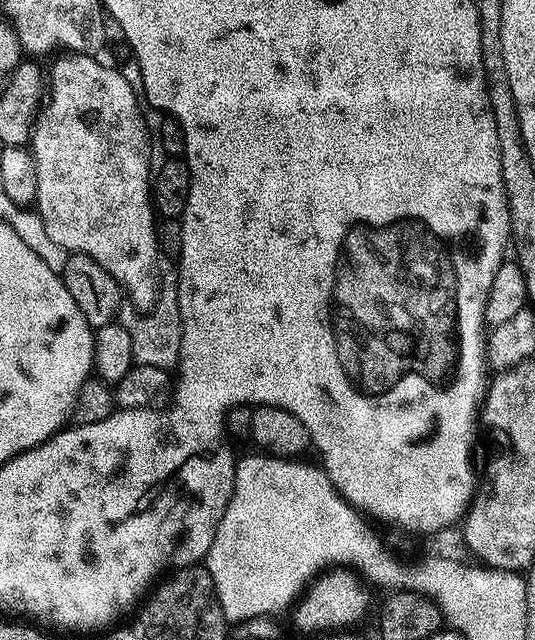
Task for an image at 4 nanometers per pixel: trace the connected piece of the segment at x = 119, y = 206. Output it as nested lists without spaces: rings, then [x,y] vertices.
[[[74,53],[60,54],[60,59],[49,67],[49,94],[39,112],[39,118],[35,121],[35,127],[31,130],[29,140],[29,150],[33,161],[37,165],[37,197],[34,206],[39,212],[41,221],[45,225],[45,233],[57,241],[68,251],[76,255],[88,255],[93,257],[99,265],[118,281],[119,286],[123,288],[126,298],[140,312],[146,313],[154,307],[159,299],[161,290],[161,274],[159,275],[159,239],[155,236],[155,219],[157,212],[153,206],[151,198],[151,185],[153,182],[153,172],[151,170],[151,158],[149,157],[149,145],[153,138],[148,131],[143,120],[143,107],[141,106],[140,96],[136,88],[125,81],[122,70],[106,67],[103,63],[98,63],[98,58],[89,55],[77,55]]]

